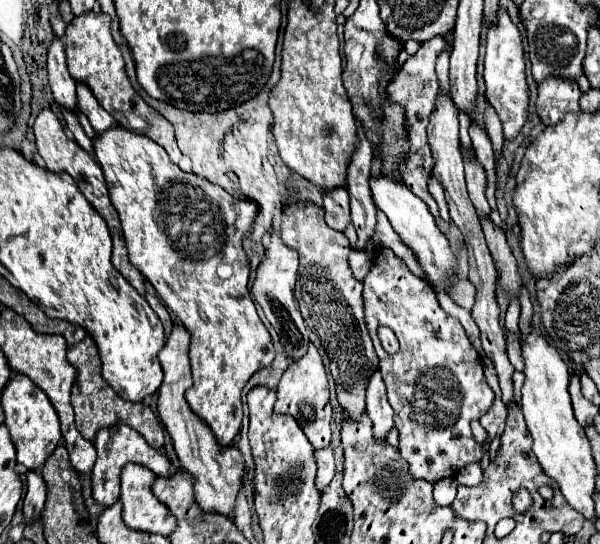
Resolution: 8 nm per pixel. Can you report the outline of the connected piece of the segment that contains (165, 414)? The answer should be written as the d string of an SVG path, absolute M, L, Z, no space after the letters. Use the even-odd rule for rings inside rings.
M177 323L177 325L173 325L173 331L167 337L163 349L159 351L159 361L163 367L165 379L159 389L157 411L159 411L159 417L161 417L167 433L173 439L173 447L175 447L175 453L181 461L181 467L187 473L191 473L191 477L193 477L193 489L195 489L195 499L197 499L199 507L209 513L233 517L235 499L239 495L247 465L245 465L245 459L237 447L227 447L221 451L211 429L207 425L203 425L203 421L197 415L193 415L193 411L189 409L189 405L185 401L185 391L191 387L189 339L191 339L189 331Z

